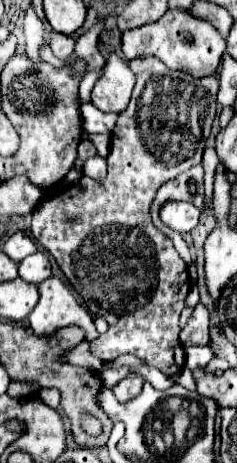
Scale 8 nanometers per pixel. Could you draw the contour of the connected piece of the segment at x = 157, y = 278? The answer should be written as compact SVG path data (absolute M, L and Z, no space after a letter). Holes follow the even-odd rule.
M151 56L131 60L129 68L135 72L137 84L111 134L111 152L107 156L109 168L105 180L93 182L91 178L83 178L63 192L45 198L33 210L31 232L35 240L57 260L75 292L93 298L99 304L103 302L103 312L109 312L105 314L109 330L89 344L91 354L99 360L113 360L115 352L129 352L173 378L183 370L185 364L185 354L179 342L179 316L183 310L183 298L189 292L189 276L187 264L173 248L173 242L153 226L149 206L155 198L155 190L163 182L201 162L203 148L215 118L219 82L213 76L193 78L187 72L171 70L161 60ZM113 302L121 304L115 308L115 312L109 308Z

